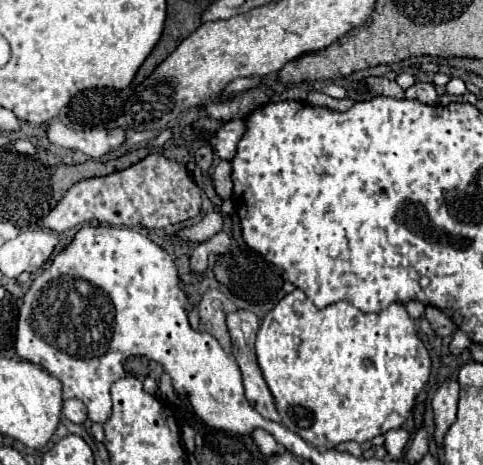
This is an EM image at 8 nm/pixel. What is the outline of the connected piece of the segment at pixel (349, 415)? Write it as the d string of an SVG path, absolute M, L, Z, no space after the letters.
M302 290L286 294L264 316L256 336L256 356L282 424L316 448L334 448L350 440L366 442L378 434L400 428L410 416L414 400L432 370L430 352L416 336L414 320L402 304L390 304L374 314L364 314L350 302L334 302L320 310Z

